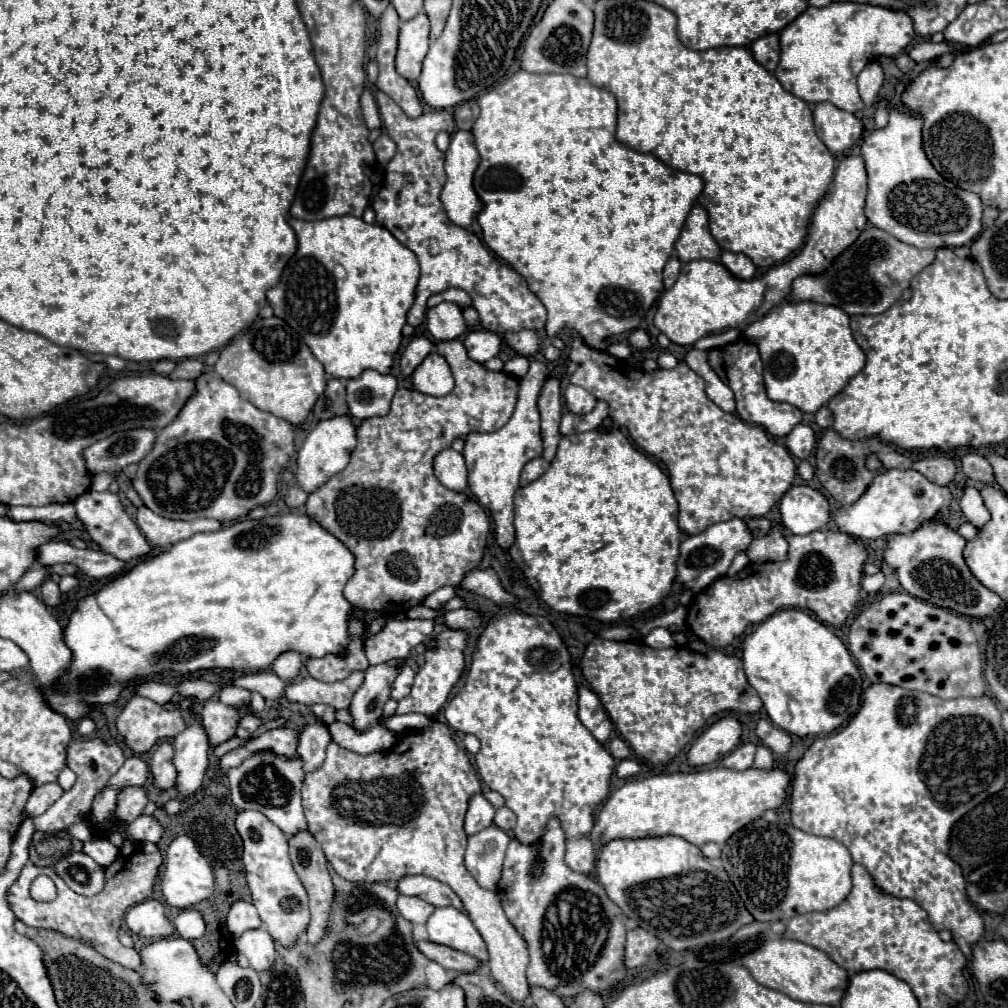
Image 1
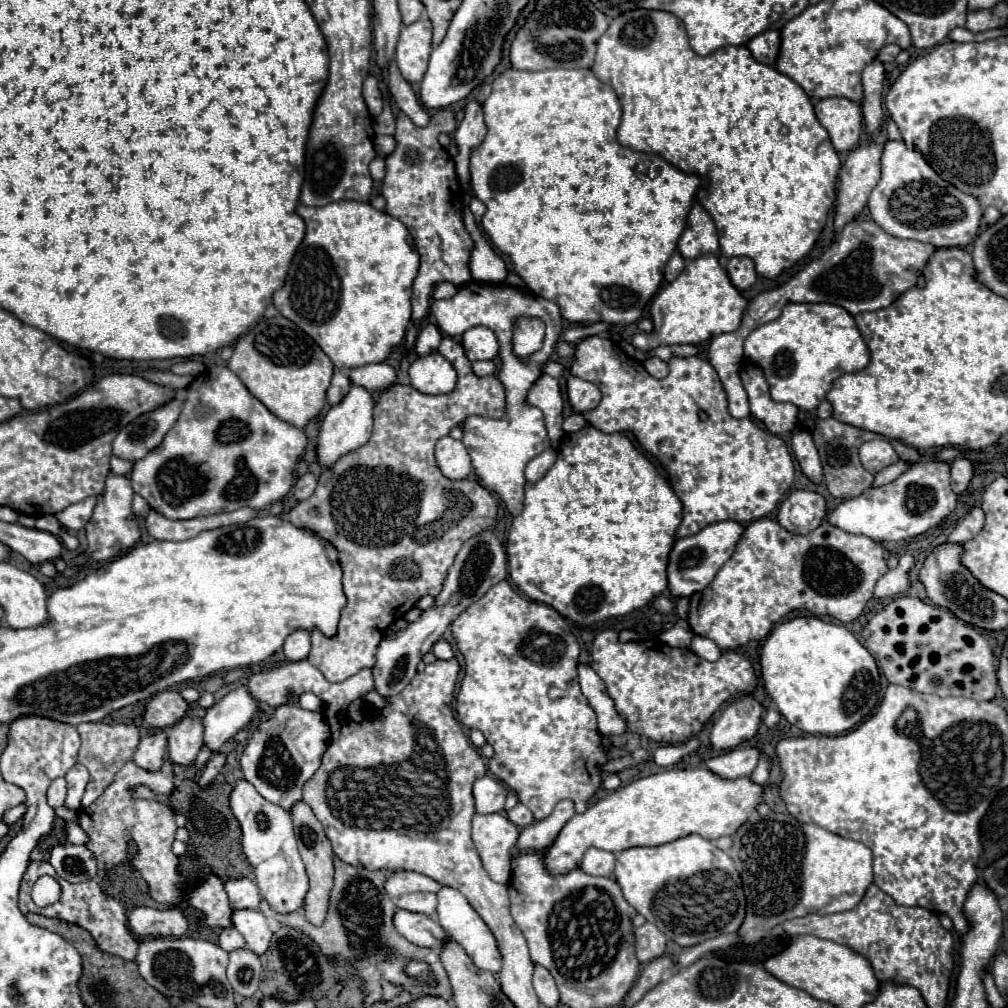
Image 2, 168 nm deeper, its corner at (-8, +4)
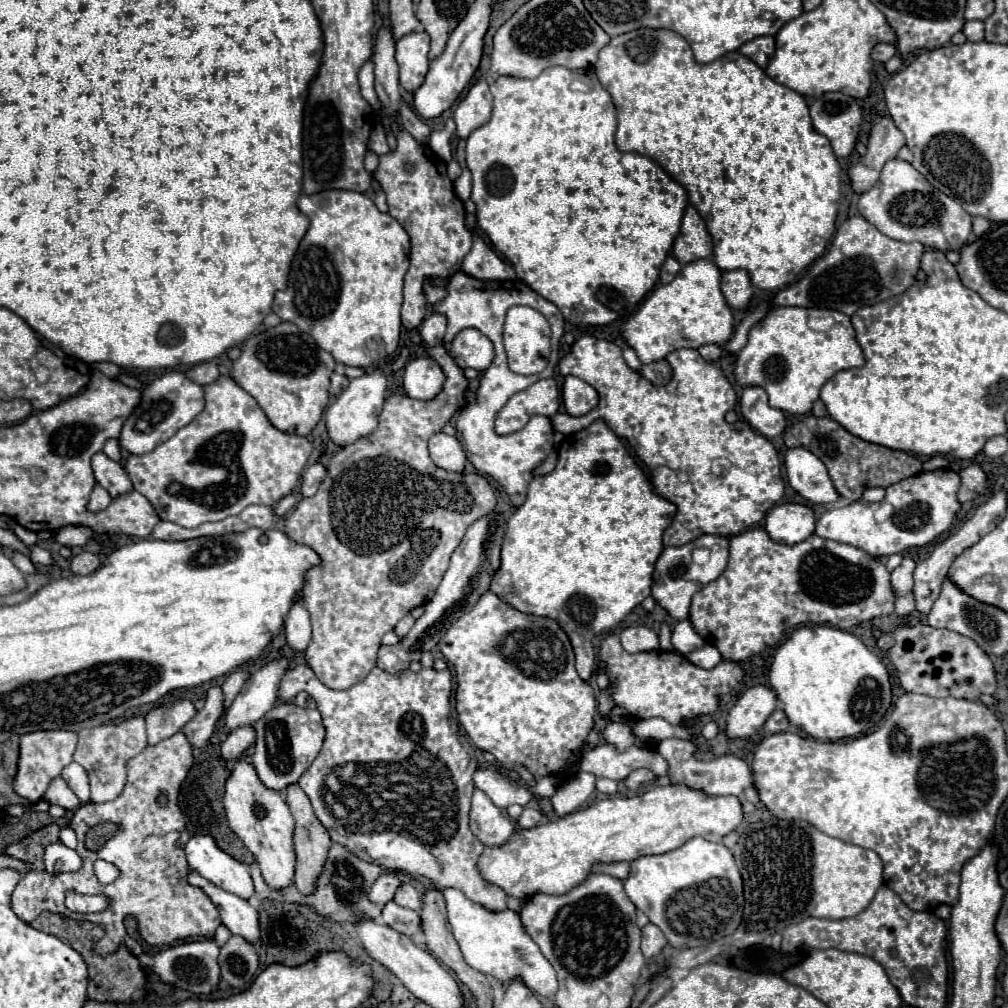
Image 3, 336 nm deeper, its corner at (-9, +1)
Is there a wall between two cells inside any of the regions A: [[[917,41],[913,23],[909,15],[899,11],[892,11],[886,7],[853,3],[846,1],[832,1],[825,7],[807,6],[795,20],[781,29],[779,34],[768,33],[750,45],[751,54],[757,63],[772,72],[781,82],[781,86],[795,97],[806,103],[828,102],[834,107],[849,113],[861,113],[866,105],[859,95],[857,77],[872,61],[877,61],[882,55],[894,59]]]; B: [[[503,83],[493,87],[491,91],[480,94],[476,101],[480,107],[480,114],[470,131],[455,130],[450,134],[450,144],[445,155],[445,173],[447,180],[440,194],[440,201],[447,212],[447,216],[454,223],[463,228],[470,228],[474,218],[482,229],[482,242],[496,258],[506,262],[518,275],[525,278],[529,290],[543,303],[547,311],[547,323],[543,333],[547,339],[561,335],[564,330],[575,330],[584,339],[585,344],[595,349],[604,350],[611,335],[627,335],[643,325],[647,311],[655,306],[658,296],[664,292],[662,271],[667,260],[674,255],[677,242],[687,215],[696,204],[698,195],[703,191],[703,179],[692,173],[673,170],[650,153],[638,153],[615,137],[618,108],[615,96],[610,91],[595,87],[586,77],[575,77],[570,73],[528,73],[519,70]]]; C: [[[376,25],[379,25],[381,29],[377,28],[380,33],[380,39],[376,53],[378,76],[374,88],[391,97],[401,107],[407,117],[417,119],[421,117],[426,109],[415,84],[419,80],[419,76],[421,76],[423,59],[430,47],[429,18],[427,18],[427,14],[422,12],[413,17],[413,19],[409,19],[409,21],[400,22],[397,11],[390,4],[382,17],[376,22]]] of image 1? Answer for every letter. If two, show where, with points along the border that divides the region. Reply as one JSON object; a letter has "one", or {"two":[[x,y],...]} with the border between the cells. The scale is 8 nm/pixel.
{"A":{"two":[[778,34],[779,59],[773,73]]},"B":{"two":[[470,130],[479,156],[472,177],[472,187],[481,204],[476,217]]},"C":{"two":[[400,22],[394,55],[394,68],[414,85]]}}

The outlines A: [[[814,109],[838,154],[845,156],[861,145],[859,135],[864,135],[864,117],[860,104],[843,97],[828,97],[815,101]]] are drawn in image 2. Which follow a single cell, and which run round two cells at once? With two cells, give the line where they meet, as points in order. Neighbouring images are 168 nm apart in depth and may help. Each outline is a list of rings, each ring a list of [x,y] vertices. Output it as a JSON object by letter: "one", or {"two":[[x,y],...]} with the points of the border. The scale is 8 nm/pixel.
{"A":"one"}

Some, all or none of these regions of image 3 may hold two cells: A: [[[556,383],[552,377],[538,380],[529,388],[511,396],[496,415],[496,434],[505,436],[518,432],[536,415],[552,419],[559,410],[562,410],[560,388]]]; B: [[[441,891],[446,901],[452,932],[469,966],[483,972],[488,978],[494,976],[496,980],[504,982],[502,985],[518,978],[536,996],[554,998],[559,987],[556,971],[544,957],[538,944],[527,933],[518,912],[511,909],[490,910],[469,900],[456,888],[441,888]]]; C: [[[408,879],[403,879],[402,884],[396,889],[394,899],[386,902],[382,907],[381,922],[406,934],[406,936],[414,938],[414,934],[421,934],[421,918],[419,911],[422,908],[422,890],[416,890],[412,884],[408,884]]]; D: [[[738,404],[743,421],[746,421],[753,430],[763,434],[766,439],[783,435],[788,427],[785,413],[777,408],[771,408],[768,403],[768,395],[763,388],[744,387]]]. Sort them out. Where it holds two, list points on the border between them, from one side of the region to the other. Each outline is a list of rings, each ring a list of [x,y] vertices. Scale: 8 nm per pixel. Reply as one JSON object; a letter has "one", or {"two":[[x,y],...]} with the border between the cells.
{"A":"one","B":"one","C":{"two":[[392,900],[399,905],[418,911]]},"D":"one"}

